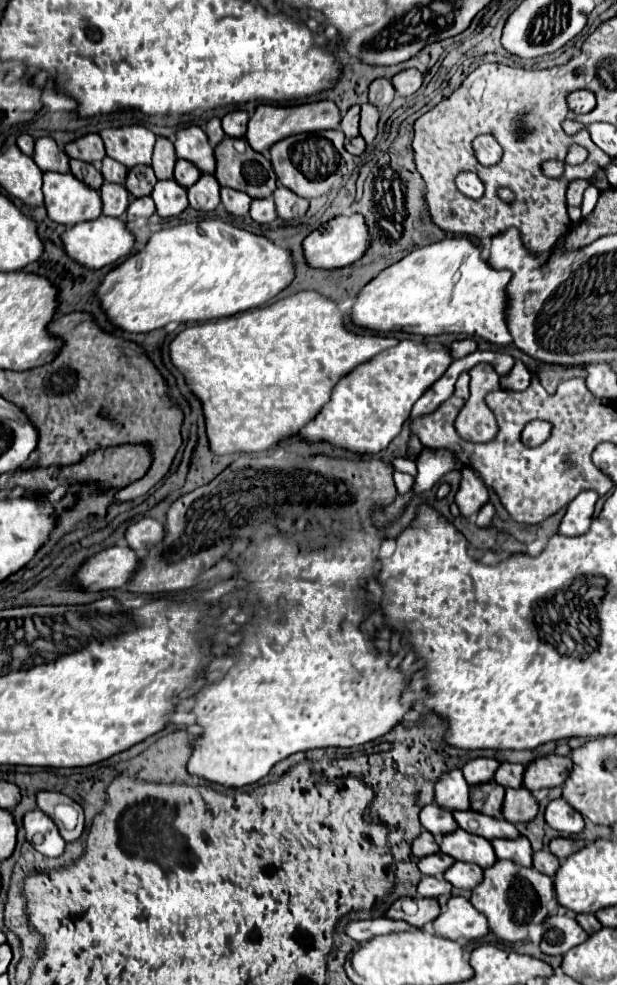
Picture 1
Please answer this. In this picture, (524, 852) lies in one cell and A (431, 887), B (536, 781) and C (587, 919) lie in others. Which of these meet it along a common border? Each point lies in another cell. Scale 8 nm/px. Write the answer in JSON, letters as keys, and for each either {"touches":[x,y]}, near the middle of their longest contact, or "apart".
{"A":"apart","B":"apart","C":"apart"}

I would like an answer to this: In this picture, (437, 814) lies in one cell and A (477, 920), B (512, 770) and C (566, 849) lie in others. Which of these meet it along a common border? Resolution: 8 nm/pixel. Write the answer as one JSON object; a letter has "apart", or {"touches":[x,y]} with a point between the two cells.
{"A":"apart","B":"apart","C":"apart"}

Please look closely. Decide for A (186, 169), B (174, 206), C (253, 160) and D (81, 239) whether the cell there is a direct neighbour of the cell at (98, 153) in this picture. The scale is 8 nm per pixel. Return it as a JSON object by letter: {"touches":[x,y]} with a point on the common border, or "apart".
{"A":"apart","B":"apart","C":"apart","D":"apart"}

